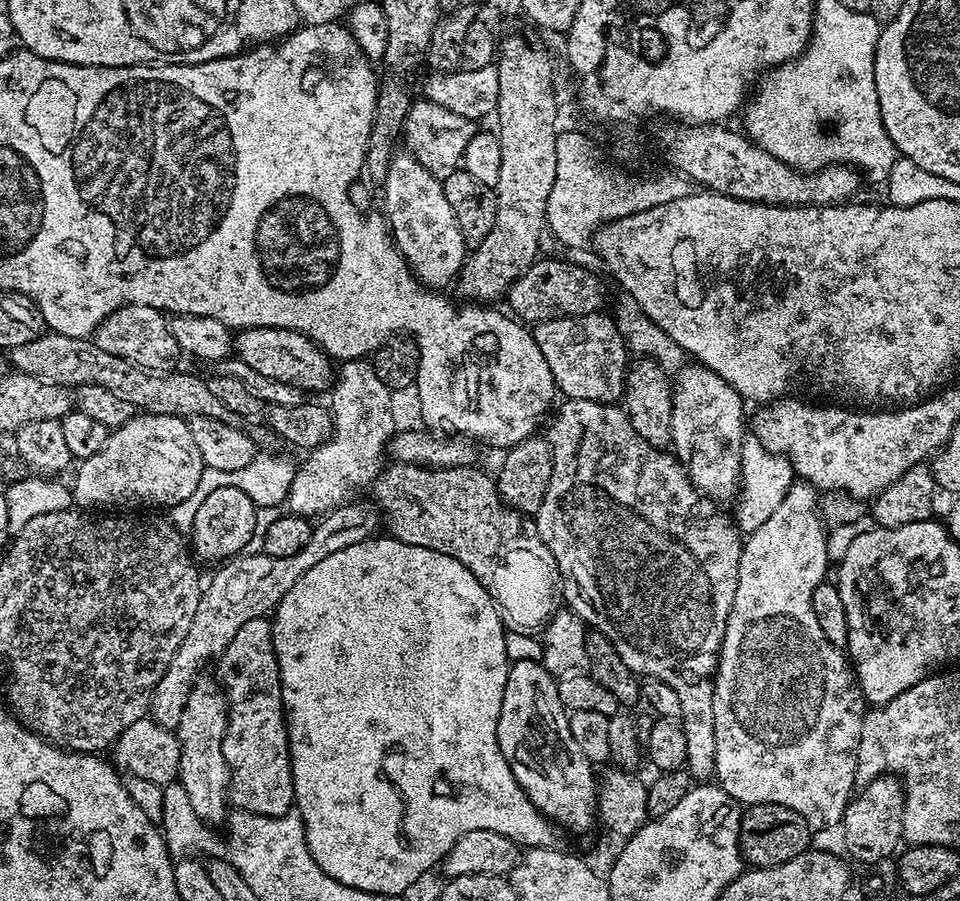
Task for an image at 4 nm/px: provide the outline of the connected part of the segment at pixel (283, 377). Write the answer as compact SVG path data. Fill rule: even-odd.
M246 328L237 331L235 336L235 359L250 366L250 370L258 370L258 374L266 374L266 378L286 382L290 386L302 388L310 394L329 387L330 377L334 372L334 368L331 368L333 365L325 355L317 351L307 335L293 332L291 328Z

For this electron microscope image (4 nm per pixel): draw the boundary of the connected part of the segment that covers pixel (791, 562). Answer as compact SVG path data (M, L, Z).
M792 482L785 490L784 500L778 502L778 510L774 510L774 514L770 514L770 518L766 518L766 522L762 522L762 526L758 526L758 530L747 533L744 540L744 549L740 555L740 573L736 579L736 593L734 594L734 602L732 609L728 615L728 621L724 627L724 640L720 644L720 654L716 666L716 675L714 677L714 687L712 690L712 697L714 698L714 738L716 739L716 771L714 773L714 780L717 785L725 791L730 798L737 801L741 806L749 806L758 803L778 803L781 806L786 806L792 810L796 810L798 814L806 820L812 830L818 828L832 828L841 823L844 818L844 811L848 805L848 801L853 799L854 789L857 786L858 774L856 774L856 760L861 759L860 755L860 739L862 738L862 730L864 729L864 718L866 715L866 701L864 699L864 691L860 688L859 683L854 675L853 669L850 667L849 661L846 659L845 653L841 649L830 646L830 642L826 642L826 638L822 634L822 629L818 627L818 618L814 618L814 606L812 599L814 598L814 590L825 583L830 563L827 556L827 531L826 525L821 517L820 509L818 507L818 492L811 484L807 482Z

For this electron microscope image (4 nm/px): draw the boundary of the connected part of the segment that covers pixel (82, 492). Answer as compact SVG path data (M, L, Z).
M140 414L120 428L109 431L102 450L98 450L98 454L90 458L79 461L75 468L72 496L81 504L77 504L81 509L91 509L88 508L91 504L100 504L103 500L124 500L127 496L137 496L144 504L171 510L193 493L198 484L202 461L187 432L187 425L179 415Z

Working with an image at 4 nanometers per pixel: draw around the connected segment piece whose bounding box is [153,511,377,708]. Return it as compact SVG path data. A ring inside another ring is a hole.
M329 511L322 519L313 527L310 542L298 551L297 554L291 555L286 559L272 559L263 552L257 552L252 556L249 554L243 555L239 560L232 560L224 565L210 580L210 584L205 585L201 591L198 607L194 610L193 621L190 622L190 629L186 632L186 637L182 640L182 645L175 652L174 658L168 664L167 670L164 672L162 678L158 682L158 686L153 692L153 700L166 700L166 708L180 708L185 706L188 701L189 694L193 687L192 668L198 667L202 662L202 655L210 656L217 655L221 649L222 643L231 640L232 636L246 624L248 621L261 619L269 615L279 604L281 598L289 592L290 587L298 582L302 574L310 570L315 563L322 562L327 555L334 554L337 550L346 549L356 542L364 541L373 537L377 532L372 528L368 528L368 533L364 532L364 528L350 528L348 532L336 532L334 526L334 514Z

